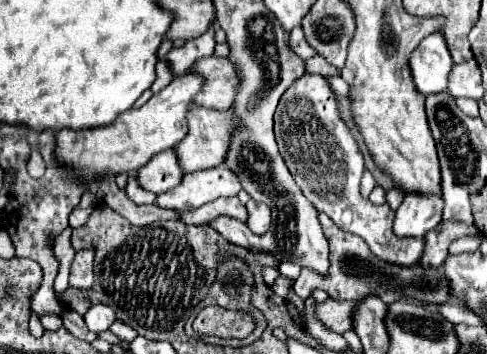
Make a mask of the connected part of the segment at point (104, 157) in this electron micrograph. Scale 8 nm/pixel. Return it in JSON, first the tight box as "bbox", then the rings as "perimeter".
{"bbox":[56,72,206,184],"perimeter":[[[190,72],[190,76],[182,76],[182,80],[170,82],[160,94],[152,96],[142,108],[122,112],[108,126],[86,128],[86,130],[70,130],[70,128],[60,130],[56,134],[58,162],[80,170],[82,178],[88,184],[92,184],[96,176],[104,176],[106,172],[120,174],[138,170],[154,154],[178,146],[178,142],[186,136],[188,132],[186,114],[194,104],[194,96],[202,90],[204,82],[206,80],[202,76]]]}

